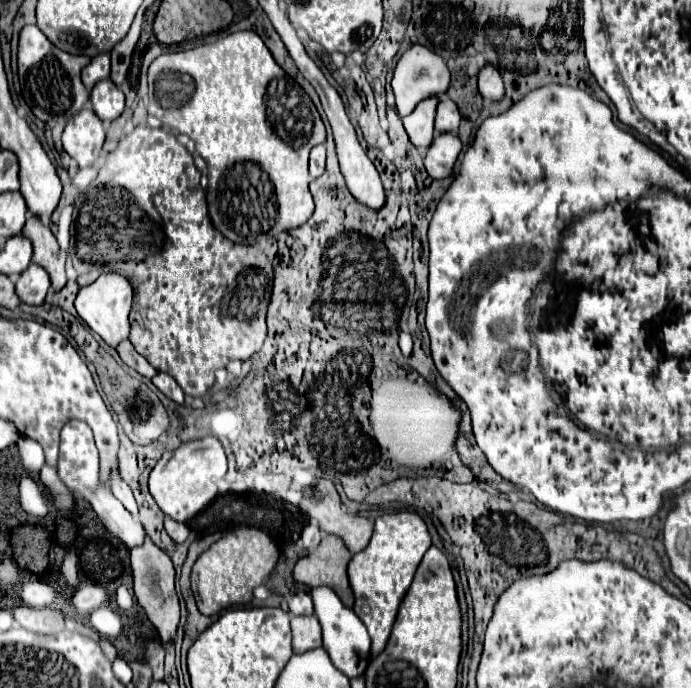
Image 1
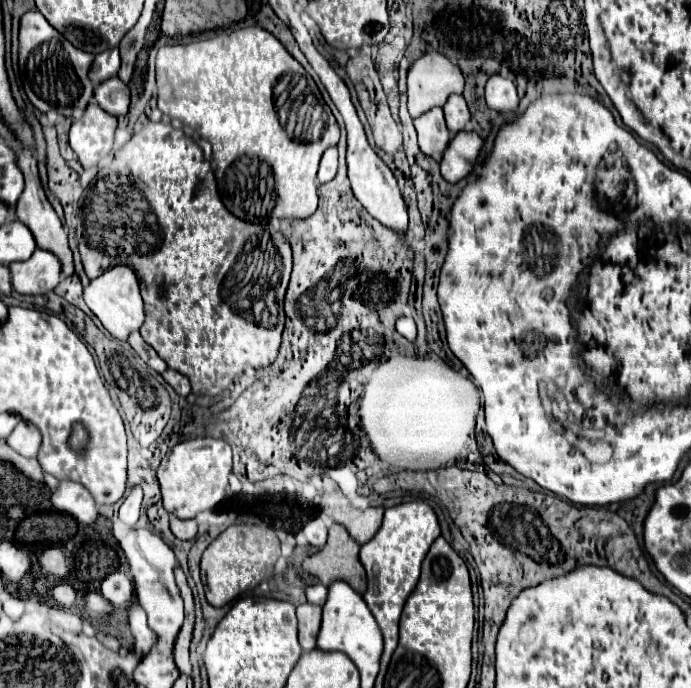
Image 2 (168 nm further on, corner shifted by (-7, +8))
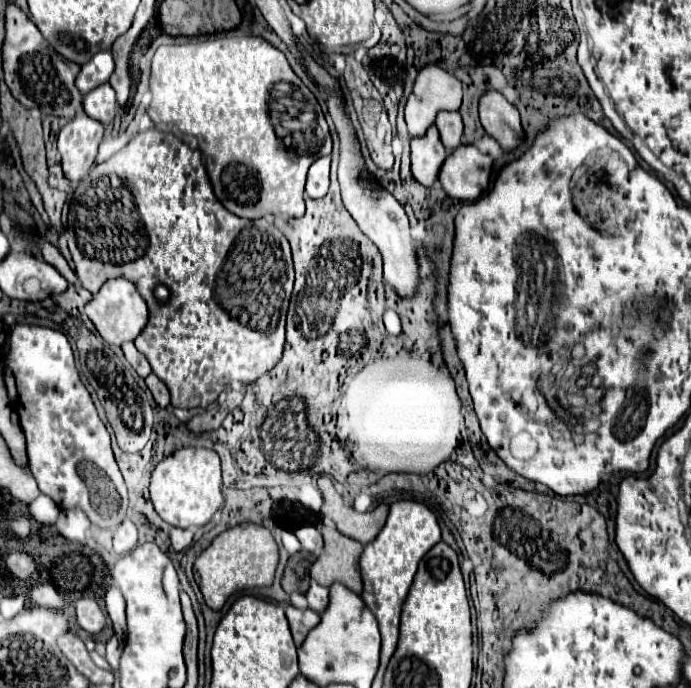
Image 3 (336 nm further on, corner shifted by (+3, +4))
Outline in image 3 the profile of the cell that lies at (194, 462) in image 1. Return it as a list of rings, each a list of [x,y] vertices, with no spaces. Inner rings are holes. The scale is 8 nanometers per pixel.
[[[180,448],[166,456],[152,472],[150,482],[150,500],[154,510],[162,520],[178,528],[200,528],[210,522],[212,512],[216,512],[222,498],[222,476],[220,476],[220,458],[210,448]]]

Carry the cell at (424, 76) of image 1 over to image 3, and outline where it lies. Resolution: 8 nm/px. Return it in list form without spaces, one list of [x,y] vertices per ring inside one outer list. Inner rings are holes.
[[[426,64],[418,72],[414,88],[412,88],[412,92],[406,100],[406,106],[404,106],[404,118],[406,118],[410,136],[422,136],[426,132],[426,128],[430,124],[434,124],[434,118],[440,110],[458,110],[460,104],[462,104],[462,84],[460,84],[460,80],[454,74],[446,72],[444,68],[440,68],[436,64]]]

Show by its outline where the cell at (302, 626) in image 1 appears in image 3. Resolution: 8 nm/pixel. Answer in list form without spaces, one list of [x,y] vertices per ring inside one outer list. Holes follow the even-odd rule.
[[[286,606],[286,618],[290,622],[290,630],[292,630],[292,638],[294,638],[296,646],[300,646],[304,642],[306,634],[320,622],[318,612],[312,612],[310,608],[298,610],[294,606]]]

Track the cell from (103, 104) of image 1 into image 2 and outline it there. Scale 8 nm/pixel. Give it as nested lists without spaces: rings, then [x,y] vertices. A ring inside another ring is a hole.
[[[114,76],[96,86],[94,98],[104,112],[112,116],[124,116],[130,104],[130,90],[118,76]]]

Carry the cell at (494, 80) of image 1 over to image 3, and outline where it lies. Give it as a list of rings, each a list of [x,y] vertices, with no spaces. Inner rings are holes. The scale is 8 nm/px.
[[[488,90],[480,98],[480,122],[484,130],[496,138],[502,146],[502,150],[510,152],[514,150],[522,140],[522,126],[520,126],[520,114],[514,104],[510,104],[500,92]]]

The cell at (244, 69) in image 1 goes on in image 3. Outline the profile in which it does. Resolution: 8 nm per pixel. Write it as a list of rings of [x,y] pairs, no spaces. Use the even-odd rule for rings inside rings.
[[[224,36],[224,38],[214,38],[214,40],[204,40],[204,42],[192,42],[192,44],[180,44],[180,46],[160,46],[152,58],[152,72],[150,72],[150,92],[152,92],[152,102],[148,106],[148,116],[152,118],[154,124],[174,124],[180,132],[184,134],[194,134],[198,138],[200,144],[200,152],[208,154],[206,164],[208,164],[208,174],[210,174],[210,182],[214,188],[216,198],[222,202],[222,206],[226,210],[230,210],[232,214],[240,216],[240,218],[248,218],[248,220],[258,220],[266,214],[288,214],[292,218],[302,216],[304,212],[304,184],[306,184],[306,174],[310,164],[332,152],[332,140],[328,136],[328,124],[324,120],[324,114],[320,110],[320,104],[316,100],[316,96],[306,88],[306,84],[294,74],[294,70],[290,68],[286,56],[274,48],[272,44],[268,44],[266,40],[258,38],[258,36]]]

